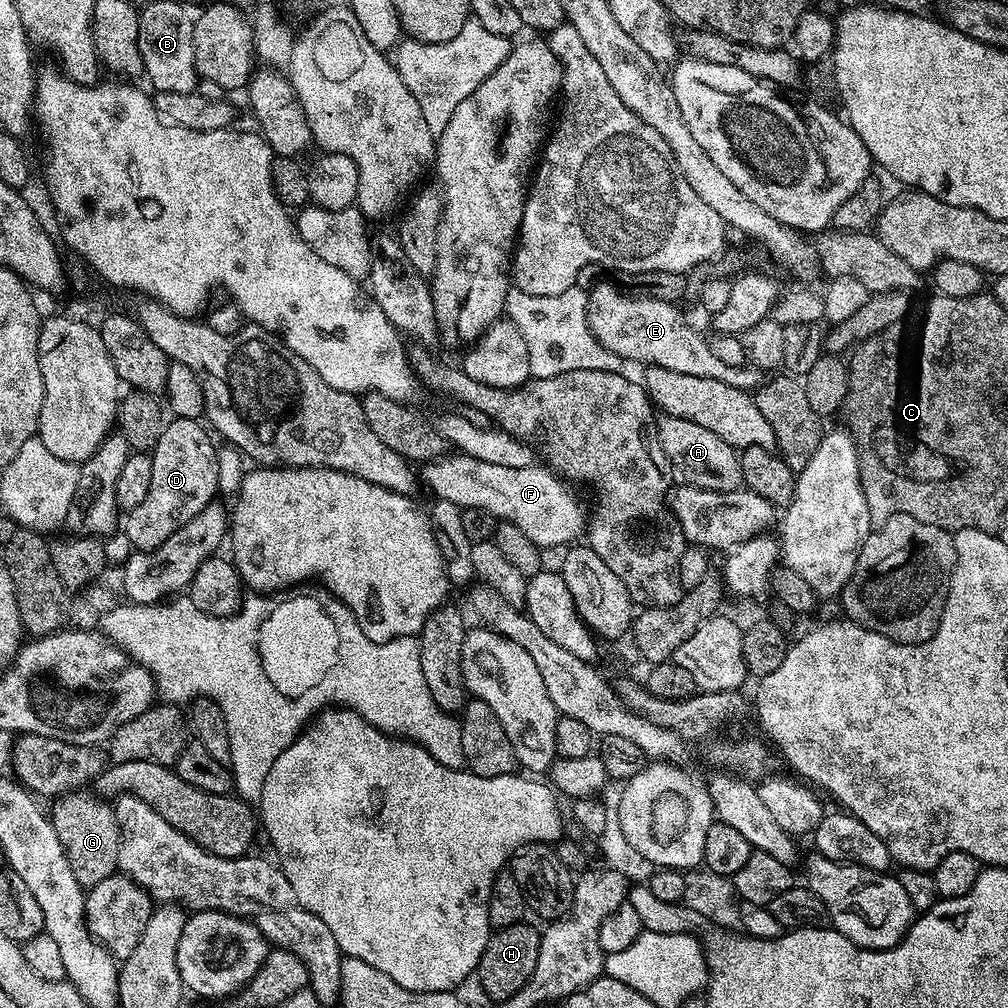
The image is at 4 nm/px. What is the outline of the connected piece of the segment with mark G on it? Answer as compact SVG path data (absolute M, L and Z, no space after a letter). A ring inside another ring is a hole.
M77 790L59 797L50 808L50 819L58 834L58 842L66 850L70 870L78 878L81 888L94 887L102 878L117 871L118 850L120 849L120 827L116 821L113 805L92 790Z

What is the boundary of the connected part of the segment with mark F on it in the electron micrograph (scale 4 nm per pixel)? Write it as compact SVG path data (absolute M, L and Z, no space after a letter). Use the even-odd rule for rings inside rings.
M445 454L423 465L422 484L433 492L435 499L454 502L461 509L486 510L497 521L518 526L542 550L563 549L579 541L576 539L586 532L586 515L576 497L577 489L547 466L511 468L494 466L494 462L482 462L479 458Z

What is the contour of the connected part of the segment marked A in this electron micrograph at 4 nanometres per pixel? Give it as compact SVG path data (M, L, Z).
M657 415L654 420L654 443L662 450L669 465L684 475L685 485L715 492L734 492L743 485L737 449L722 442L718 434L705 430L703 426L694 426L694 422L686 422L686 418Z

